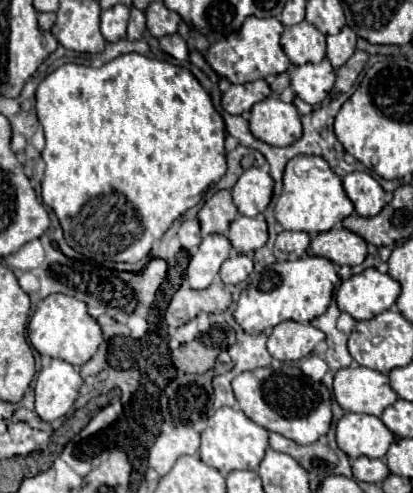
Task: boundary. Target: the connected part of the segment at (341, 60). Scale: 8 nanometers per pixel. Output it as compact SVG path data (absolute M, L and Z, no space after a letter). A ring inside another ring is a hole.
M344 27L338 35L326 37L326 57L334 69L342 67L352 53L356 51L356 33L350 27Z

